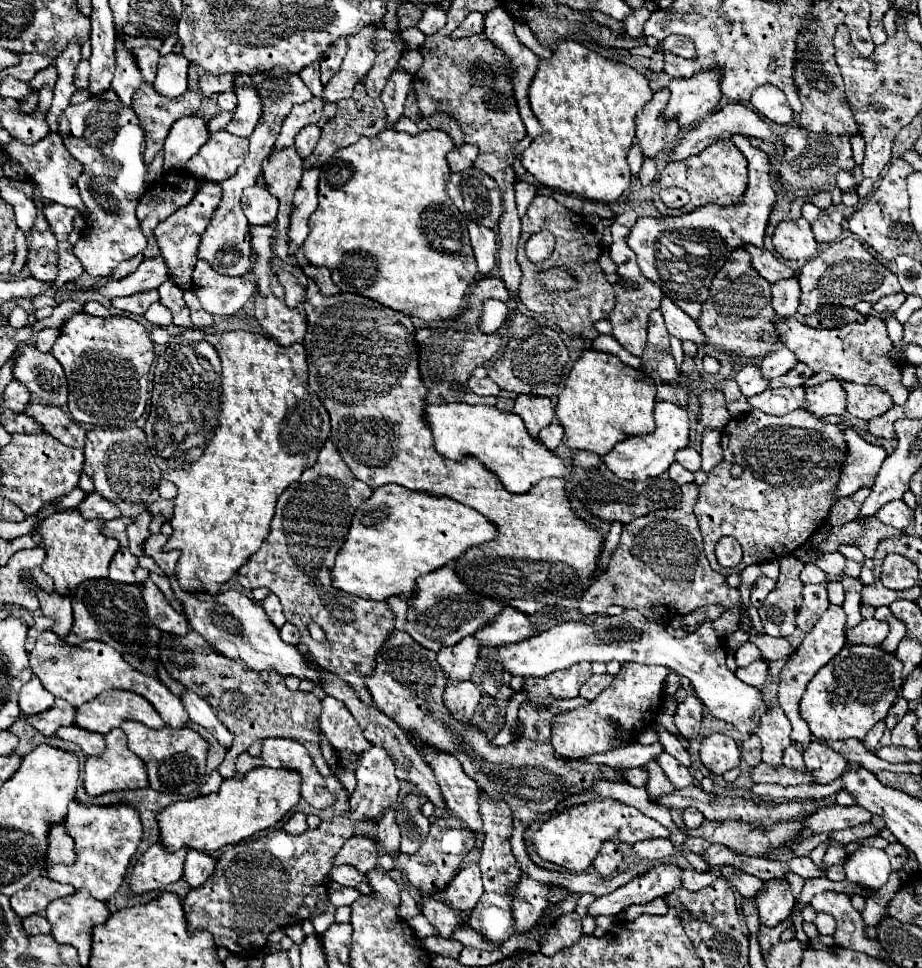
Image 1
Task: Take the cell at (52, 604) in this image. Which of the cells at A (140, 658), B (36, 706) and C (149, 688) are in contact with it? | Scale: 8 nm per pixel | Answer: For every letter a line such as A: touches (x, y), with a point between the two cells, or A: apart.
A: touches (72, 615)
B: apart
C: touches (55, 633)

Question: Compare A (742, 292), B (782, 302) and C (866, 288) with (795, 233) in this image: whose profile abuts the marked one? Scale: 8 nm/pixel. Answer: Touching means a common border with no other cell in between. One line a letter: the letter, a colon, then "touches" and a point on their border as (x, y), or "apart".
A: apart
B: apart
C: touches (813, 256)

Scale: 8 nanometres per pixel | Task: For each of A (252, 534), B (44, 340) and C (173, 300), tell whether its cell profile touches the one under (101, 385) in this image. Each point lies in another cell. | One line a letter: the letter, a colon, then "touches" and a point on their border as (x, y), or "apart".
A: touches (151, 367)
B: touches (55, 340)
C: apart

